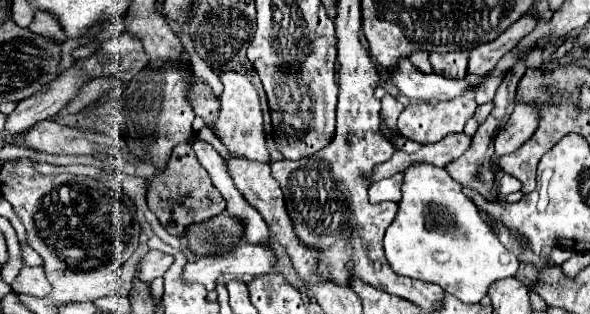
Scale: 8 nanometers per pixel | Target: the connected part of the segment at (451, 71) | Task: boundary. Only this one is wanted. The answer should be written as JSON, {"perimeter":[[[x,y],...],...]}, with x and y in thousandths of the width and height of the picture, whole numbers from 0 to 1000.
{"perimeter":[[[761,166],[761,172],[731,172],[731,210],[741,236],[781,255],[792,236],[792,166]]]}

